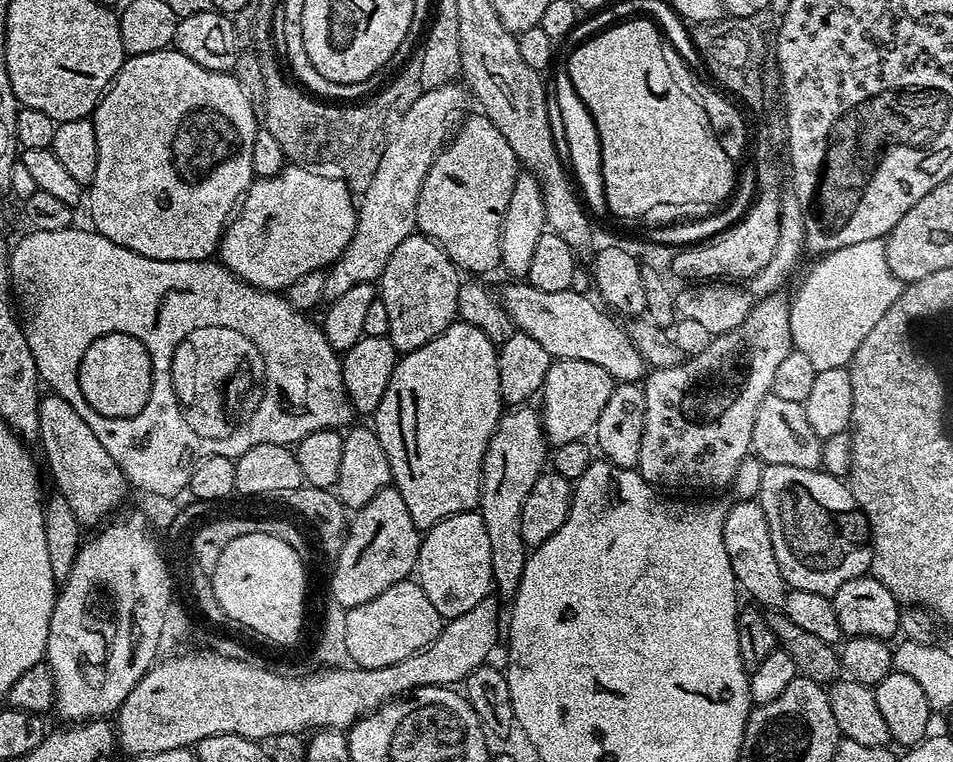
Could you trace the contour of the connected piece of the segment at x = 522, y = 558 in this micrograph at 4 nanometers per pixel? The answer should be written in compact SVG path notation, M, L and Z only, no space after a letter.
M516 406L501 415L500 424L490 438L484 455L478 511L486 522L486 534L490 537L492 582L495 591L504 598L515 596L522 582L522 570L529 553L522 538L522 502L526 502L530 486L534 486L540 473L545 471L549 456L550 445L544 434L541 413L537 409L535 412L532 406Z

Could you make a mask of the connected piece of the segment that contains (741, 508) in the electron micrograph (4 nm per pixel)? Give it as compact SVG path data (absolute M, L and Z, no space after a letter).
M740 498L735 502L737 504L733 508L729 507L724 514L724 541L736 583L757 600L755 603L761 609L783 609L784 599L790 589L782 578L782 570L778 570L778 558L774 558L774 542L770 542L770 522L766 522L766 514L755 499Z

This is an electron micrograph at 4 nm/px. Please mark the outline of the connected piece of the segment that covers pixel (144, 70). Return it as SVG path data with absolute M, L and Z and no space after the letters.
M171 47L164 48L158 53L138 54L125 59L120 73L108 85L107 92L101 96L96 111L90 117L94 134L98 138L98 170L94 170L92 183L87 185L86 204L88 200L88 212L92 215L91 227L95 231L110 238L110 242L118 242L118 246L126 246L126 250L134 250L134 254L158 258L165 262L204 262L217 255L224 229L254 179L252 167L255 136L258 131L258 112L257 109L256 112L252 109L252 100L248 97L247 90L234 77L232 72L206 70L206 66L198 66L198 62L186 58L186 54Z

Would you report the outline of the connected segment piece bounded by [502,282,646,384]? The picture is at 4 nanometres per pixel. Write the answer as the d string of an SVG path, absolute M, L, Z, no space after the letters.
M527 282L508 283L512 284L508 284L504 288L504 296L502 295L504 308L510 314L512 321L515 322L517 329L530 334L530 338L537 339L553 358L594 362L594 366L602 366L602 370L610 373L613 381L622 384L634 384L645 379L646 363L642 354L638 352L638 346L634 346L634 342L628 336L627 329L622 324L620 326L619 322L621 323L621 321L615 315L605 311L595 299L592 301L591 295L574 293L570 288L566 290L538 290Z

